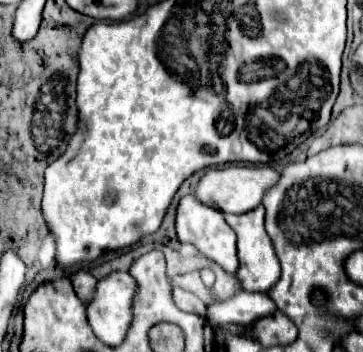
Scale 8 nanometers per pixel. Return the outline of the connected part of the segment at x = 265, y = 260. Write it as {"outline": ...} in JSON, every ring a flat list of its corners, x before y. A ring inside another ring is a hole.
{"outline":[[260,204,260,208,246,212,246,214,226,214,224,220,228,222,228,226,236,232,238,236,238,258,240,258,240,268,236,278,240,280,242,288,248,292,268,292,280,278,280,264,278,258,274,254,272,242,264,230,264,206]]}

